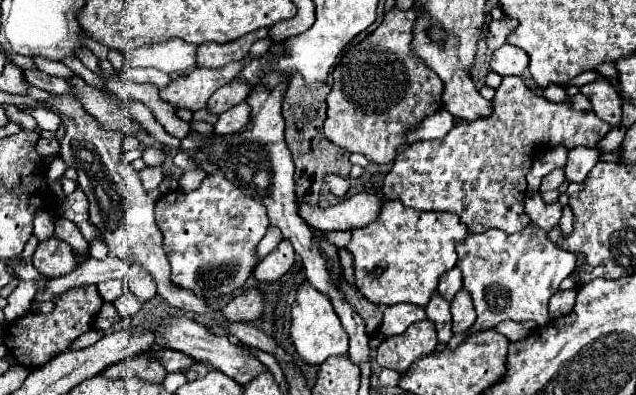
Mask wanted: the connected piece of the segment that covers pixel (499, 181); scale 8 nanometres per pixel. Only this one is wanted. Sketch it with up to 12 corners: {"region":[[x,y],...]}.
{"region":[[503,78],[491,114],[413,142],[383,196],[519,232],[535,146],[611,126]]}

